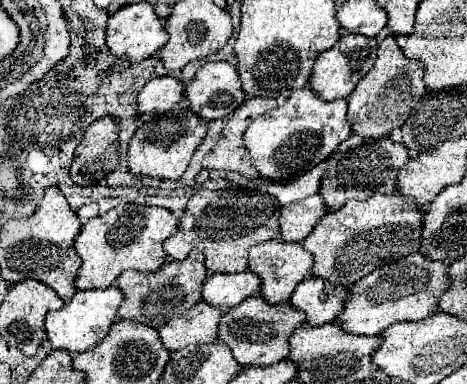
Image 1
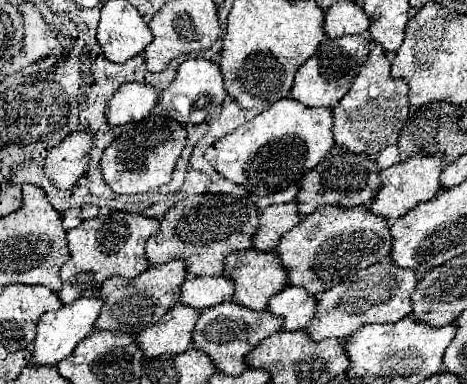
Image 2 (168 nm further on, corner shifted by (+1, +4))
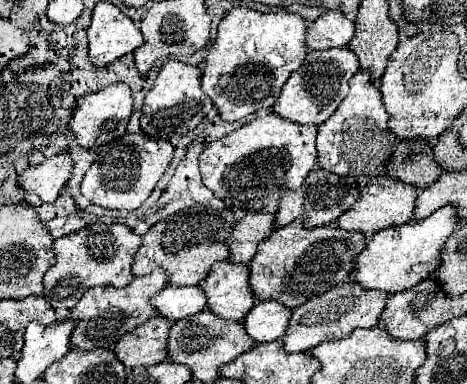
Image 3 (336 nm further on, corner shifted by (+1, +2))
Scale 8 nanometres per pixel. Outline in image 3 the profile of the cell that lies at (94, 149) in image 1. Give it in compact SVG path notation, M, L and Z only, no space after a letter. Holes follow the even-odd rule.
M58 153L50 159L46 159L44 163L36 165L32 169L26 169L26 173L22 173L18 177L18 183L24 189L36 193L42 201L54 203L70 179L72 167L74 167L72 155L70 153Z

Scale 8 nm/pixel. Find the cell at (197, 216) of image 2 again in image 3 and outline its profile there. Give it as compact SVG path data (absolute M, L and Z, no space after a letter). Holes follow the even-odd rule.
M230 209L206 211L206 213L180 213L156 223L142 239L142 245L134 257L134 275L148 275L156 267L162 267L168 277L170 285L184 287L184 285L200 285L212 267L212 263L220 259L230 259L230 245L228 237L234 231L234 219Z

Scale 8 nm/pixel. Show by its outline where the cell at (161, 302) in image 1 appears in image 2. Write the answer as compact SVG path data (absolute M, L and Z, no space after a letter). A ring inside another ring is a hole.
M168 261L164 265L150 265L142 275L134 279L110 277L102 283L96 297L104 301L102 311L96 319L96 329L100 331L122 331L122 333L140 333L142 329L156 323L168 309L178 303L180 285L184 283L186 269L184 263Z

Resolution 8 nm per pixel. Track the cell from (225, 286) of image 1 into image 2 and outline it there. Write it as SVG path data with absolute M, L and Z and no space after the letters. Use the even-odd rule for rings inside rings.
M224 275L220 277L186 277L180 287L180 303L198 311L214 307L218 303L232 301L234 283Z

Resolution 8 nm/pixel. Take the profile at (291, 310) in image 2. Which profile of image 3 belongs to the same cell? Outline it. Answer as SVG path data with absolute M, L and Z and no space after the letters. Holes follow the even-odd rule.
M258 301L254 309L244 319L246 333L254 337L256 343L268 343L282 339L288 329L292 309L278 301Z

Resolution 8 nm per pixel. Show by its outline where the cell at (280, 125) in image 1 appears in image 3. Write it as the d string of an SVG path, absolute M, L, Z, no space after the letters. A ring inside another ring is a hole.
M268 113L246 123L242 129L212 141L200 155L200 171L204 185L224 199L226 207L248 207L250 211L260 211L280 201L282 191L302 187L306 175L318 163L314 125L296 125Z

